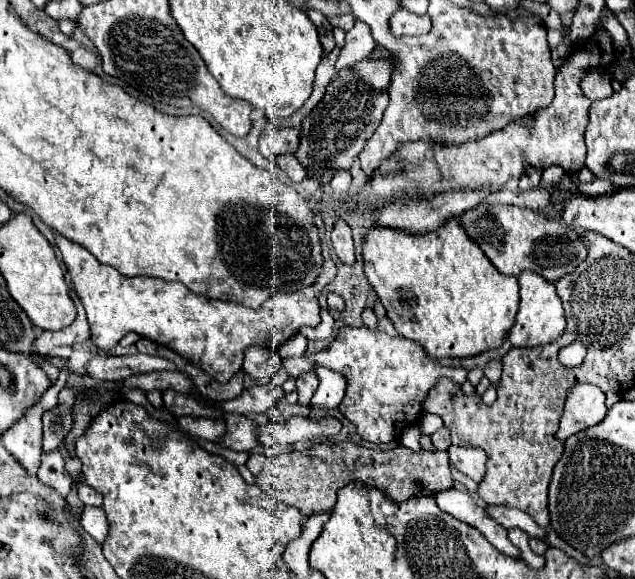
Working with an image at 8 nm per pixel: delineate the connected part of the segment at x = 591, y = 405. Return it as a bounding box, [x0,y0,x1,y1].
[557,385,607,441]

